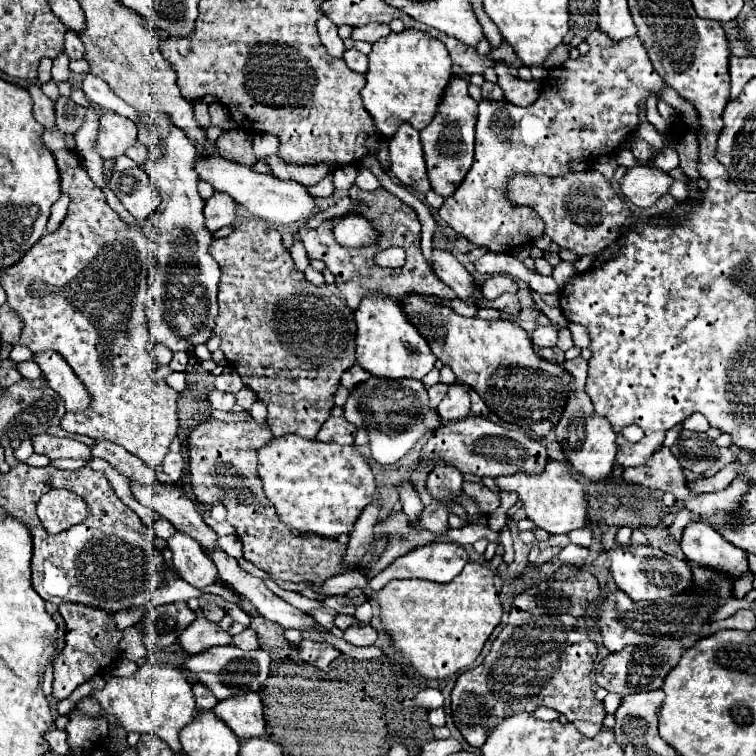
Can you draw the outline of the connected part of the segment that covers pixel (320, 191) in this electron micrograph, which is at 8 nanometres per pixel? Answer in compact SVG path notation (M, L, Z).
M332 174L326 176L324 180L320 180L314 186L308 186L308 192L312 192L312 196L316 198L328 198L334 192L334 184L332 184Z

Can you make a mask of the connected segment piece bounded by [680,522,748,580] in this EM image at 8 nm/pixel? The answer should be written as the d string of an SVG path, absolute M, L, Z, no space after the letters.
M690 522L680 546L686 560L692 564L716 568L716 572L736 576L736 580L748 572L748 554L724 540L724 536L710 524Z

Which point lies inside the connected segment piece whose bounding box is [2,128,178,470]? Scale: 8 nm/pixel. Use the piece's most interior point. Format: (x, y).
(81, 291)

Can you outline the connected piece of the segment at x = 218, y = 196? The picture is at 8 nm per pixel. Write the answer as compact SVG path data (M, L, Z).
M214 192L212 198L206 200L204 216L206 216L206 222L204 222L206 228L210 232L216 232L226 224L236 222L236 202L230 196L224 196L222 192Z

